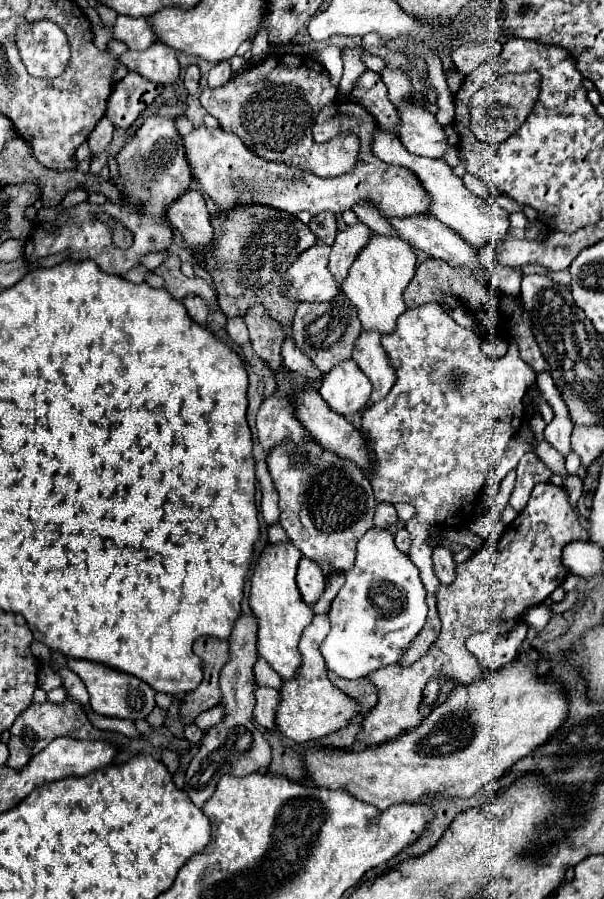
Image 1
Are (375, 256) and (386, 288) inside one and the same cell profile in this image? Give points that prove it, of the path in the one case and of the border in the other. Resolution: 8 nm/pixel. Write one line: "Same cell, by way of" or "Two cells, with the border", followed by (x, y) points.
Same cell, by way of (381, 264)

